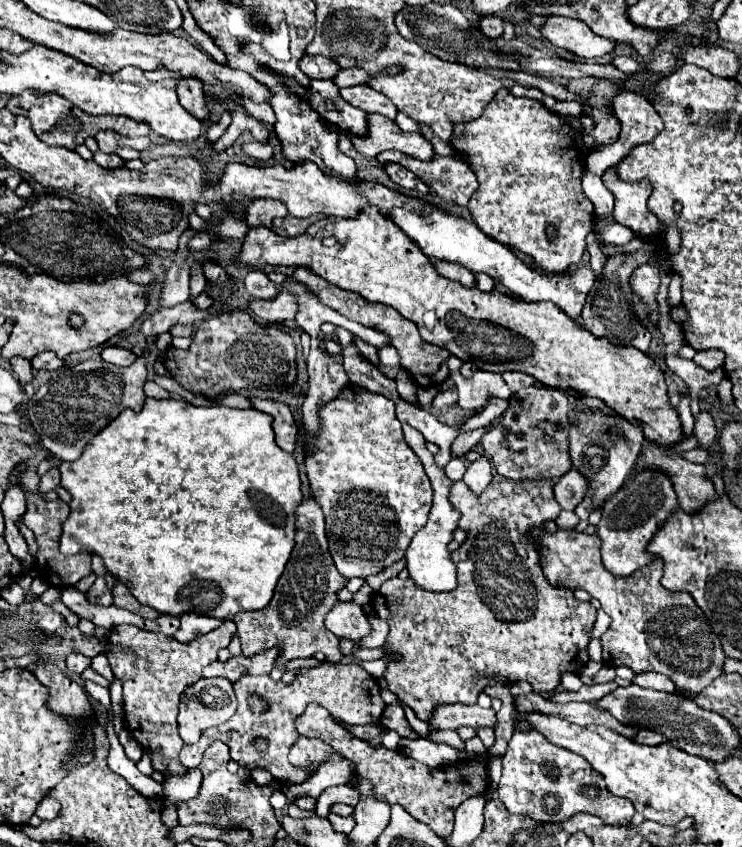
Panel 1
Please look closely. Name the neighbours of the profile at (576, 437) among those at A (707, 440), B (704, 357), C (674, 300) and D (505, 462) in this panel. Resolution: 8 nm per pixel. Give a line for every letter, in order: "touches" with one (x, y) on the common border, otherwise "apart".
A: apart
B: apart
C: apart
D: touches (568, 433)

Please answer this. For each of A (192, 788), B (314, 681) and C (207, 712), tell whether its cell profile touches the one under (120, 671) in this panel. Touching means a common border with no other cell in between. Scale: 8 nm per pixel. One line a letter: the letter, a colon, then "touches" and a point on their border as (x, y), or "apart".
A: touches (178, 774)
B: touches (179, 759)
C: touches (177, 711)

